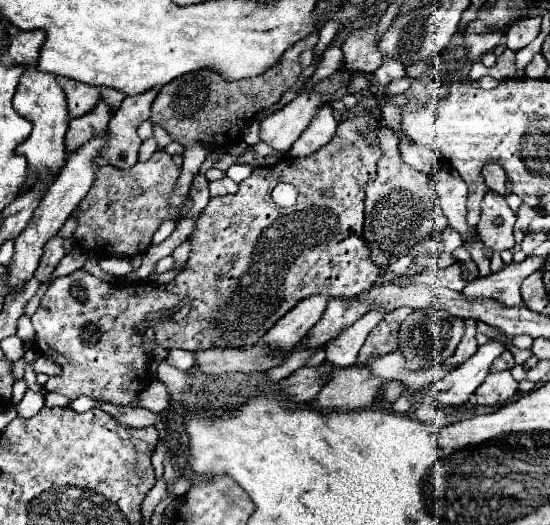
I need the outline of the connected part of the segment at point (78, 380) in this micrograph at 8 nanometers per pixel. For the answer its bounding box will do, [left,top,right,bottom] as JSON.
[31,270,181,406]

